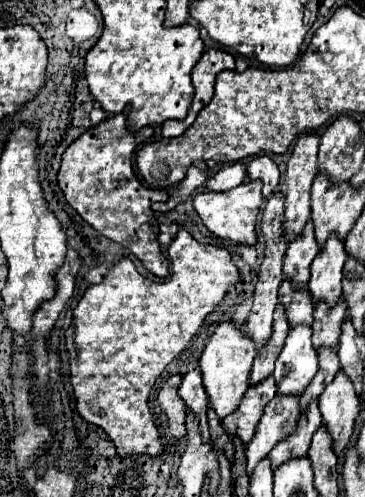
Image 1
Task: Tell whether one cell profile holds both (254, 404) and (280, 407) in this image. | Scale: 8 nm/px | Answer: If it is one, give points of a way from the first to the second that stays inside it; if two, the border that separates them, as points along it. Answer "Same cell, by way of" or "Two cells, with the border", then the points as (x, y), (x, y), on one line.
Two cells, with the border (246, 447), (251, 442), (252, 437), (255, 436), (257, 426), (263, 417), (267, 404), (271, 403), (276, 394)

